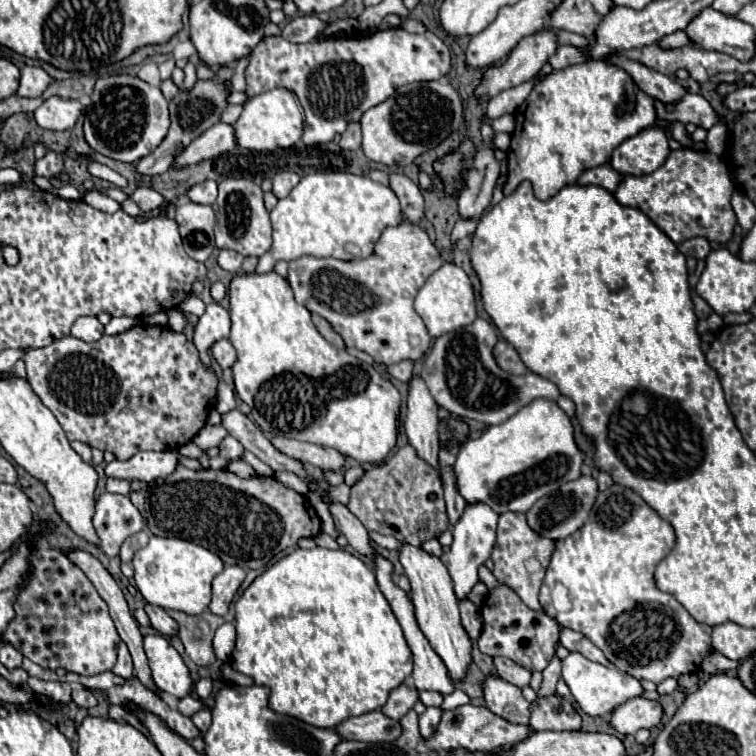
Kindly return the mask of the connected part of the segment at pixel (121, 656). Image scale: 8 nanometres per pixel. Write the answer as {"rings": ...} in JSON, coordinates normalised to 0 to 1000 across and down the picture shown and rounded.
{"rings":[[[164,851],[156,853],[156,874],[148,885],[151,893],[156,896],[164,896],[164,898],[172,898],[177,893],[177,880],[175,880],[175,872],[172,872],[172,864],[169,864],[169,856]]]}

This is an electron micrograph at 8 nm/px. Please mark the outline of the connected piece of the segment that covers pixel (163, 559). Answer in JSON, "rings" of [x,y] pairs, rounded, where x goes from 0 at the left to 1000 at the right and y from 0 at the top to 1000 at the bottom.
{"rings":[[[204,708],[193,724],[180,729],[175,747],[180,776],[198,800],[243,808],[249,813],[262,813],[275,803],[280,790],[280,766],[296,753],[296,745],[288,734],[257,721],[254,716]]]}

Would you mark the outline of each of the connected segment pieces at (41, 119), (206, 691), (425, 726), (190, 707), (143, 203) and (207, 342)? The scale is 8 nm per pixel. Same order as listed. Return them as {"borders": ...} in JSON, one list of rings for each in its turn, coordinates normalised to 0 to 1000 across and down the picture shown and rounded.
{"borders":[[[[66,128],[45,147],[45,157],[56,171],[90,173],[101,165],[106,149],[108,149],[106,134]]],[[[266,897],[259,905],[258,905],[258,913],[265,925],[270,926],[275,923],[282,911],[282,899],[278,897]]],[[[563,935],[563,940],[556,946],[556,972],[563,978],[574,967],[574,959],[579,959],[585,946],[582,935]]],[[[246,919],[246,922],[241,922],[238,925],[238,930],[235,930],[235,940],[241,943],[241,946],[246,946],[246,948],[251,948],[251,946],[257,946],[259,940],[265,940],[270,933],[262,927],[262,925],[254,925],[251,919]]],[[[183,247],[183,250],[175,255],[175,266],[177,266],[188,279],[201,279],[201,276],[206,276],[206,274],[217,266],[217,261],[214,261],[212,255],[206,255],[204,250],[198,250],[198,247]]],[[[278,401],[272,414],[265,419],[257,435],[257,456],[265,462],[265,475],[272,485],[272,464],[280,459],[283,451],[304,443],[304,411],[296,409],[291,401]]]]}

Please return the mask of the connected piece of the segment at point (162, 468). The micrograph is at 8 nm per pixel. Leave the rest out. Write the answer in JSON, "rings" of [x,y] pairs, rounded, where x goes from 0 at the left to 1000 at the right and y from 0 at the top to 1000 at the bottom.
{"rings":[[[233,594],[225,597],[188,597],[180,599],[172,610],[156,610],[151,607],[148,612],[140,615],[140,628],[143,631],[156,631],[156,634],[185,634],[185,636],[204,636],[209,631],[220,631],[230,626],[235,618],[238,599]]]}

